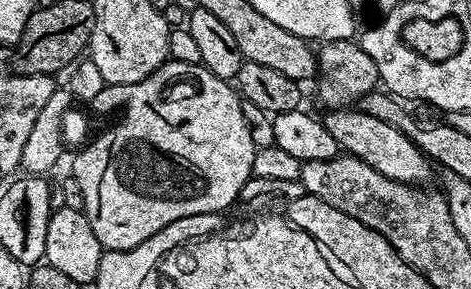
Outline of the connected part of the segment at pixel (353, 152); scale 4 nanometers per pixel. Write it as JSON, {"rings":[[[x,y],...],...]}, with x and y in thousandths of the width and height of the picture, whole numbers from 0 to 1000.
{"rings":[[[756,370],[699,377],[692,394],[686,415],[718,519],[739,540],[771,550],[779,578],[796,578],[796,592],[805,592],[805,606],[822,606],[822,619],[839,619],[858,640],[900,644],[909,630],[902,623],[917,606],[921,574],[892,509],[870,474],[856,467],[851,450],[790,398],[773,394]]]}

